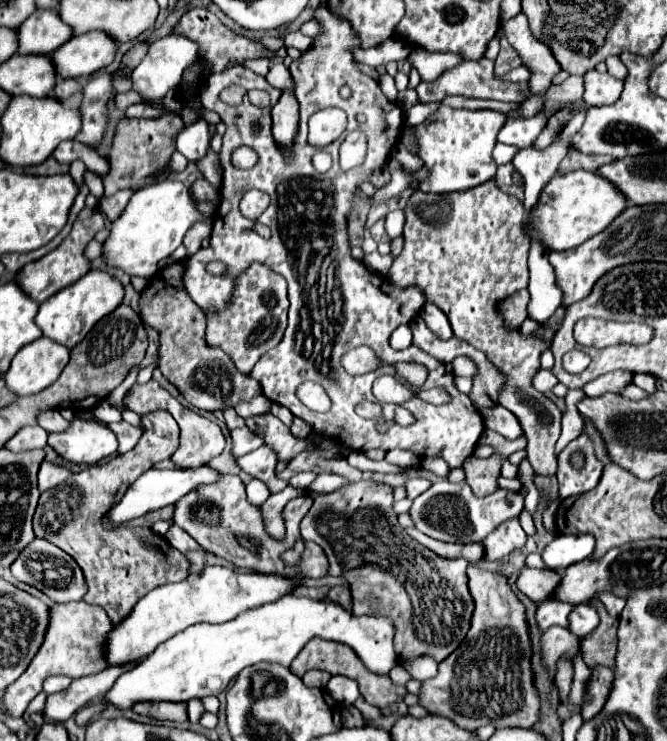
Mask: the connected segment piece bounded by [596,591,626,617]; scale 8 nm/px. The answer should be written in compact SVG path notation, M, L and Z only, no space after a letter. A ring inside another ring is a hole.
M602 591L596 597L604 604L607 612L613 617L619 617L626 604L625 599L616 597L610 591Z

